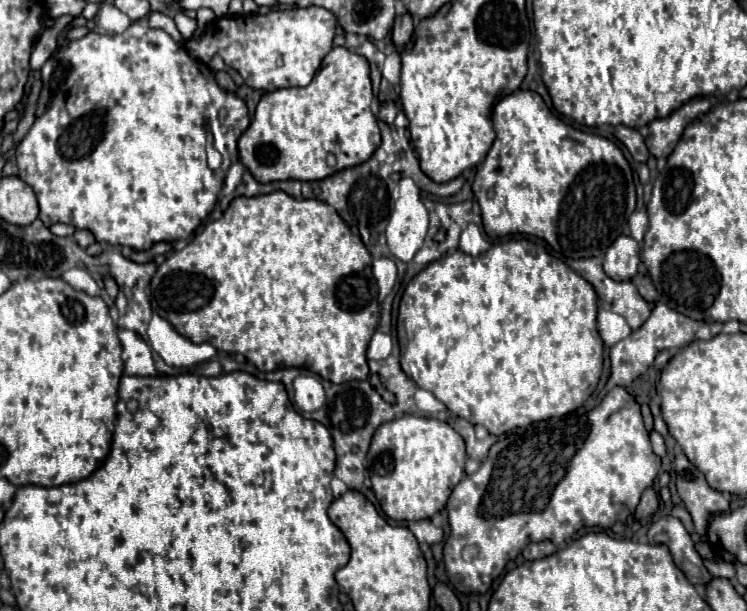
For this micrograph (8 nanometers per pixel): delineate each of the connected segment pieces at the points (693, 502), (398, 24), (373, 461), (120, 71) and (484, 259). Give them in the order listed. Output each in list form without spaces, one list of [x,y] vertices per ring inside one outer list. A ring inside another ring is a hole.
[[[684,454],[676,456],[674,474],[676,474],[678,494],[694,518],[696,532],[706,534],[710,516],[730,510],[728,498],[722,492],[712,490],[704,474]]]
[[[408,12],[396,16],[396,22],[394,22],[394,30],[392,30],[392,38],[394,38],[394,44],[396,46],[404,46],[410,36],[414,32],[414,26],[412,26],[412,16]]]
[[[406,414],[384,422],[374,432],[366,460],[372,490],[384,514],[392,520],[422,520],[440,512],[452,488],[464,478],[466,450],[462,436],[446,422]]]
[[[132,22],[122,34],[98,34],[88,32],[80,40],[68,42],[64,48],[58,48],[52,58],[56,58],[58,64],[64,64],[64,78],[54,90],[50,104],[42,116],[38,116],[32,124],[32,128],[26,132],[26,136],[16,146],[16,164],[20,178],[30,184],[38,196],[40,214],[38,218],[44,222],[44,226],[52,226],[58,220],[64,224],[72,224],[74,228],[86,228],[90,230],[98,242],[110,242],[128,246],[134,250],[148,250],[156,242],[178,242],[188,240],[192,232],[206,220],[206,216],[214,210],[218,192],[224,184],[228,168],[238,160],[238,138],[250,124],[250,114],[246,108],[246,102],[236,96],[236,92],[222,90],[214,74],[204,66],[200,60],[192,58],[184,46],[176,44],[164,30],[154,30],[144,22]],[[208,142],[222,154],[222,166],[218,170],[210,170],[206,164],[206,146]]]
[[[516,238],[516,240],[504,240],[494,244],[488,252],[480,256],[468,256],[460,250],[428,264],[418,276],[410,280],[406,286],[402,300],[400,300],[400,312],[396,320],[398,330],[398,342],[400,342],[400,364],[402,370],[424,390],[432,392],[452,414],[466,418],[472,424],[482,424],[490,434],[500,436],[520,428],[528,426],[532,422],[548,420],[548,418],[560,418],[568,412],[574,412],[580,408],[586,398],[594,392],[604,364],[604,342],[596,328],[596,312],[598,312],[598,300],[592,284],[588,284],[580,274],[576,274],[572,268],[568,268],[562,260],[554,258],[546,252],[544,246],[536,244],[528,238]]]

